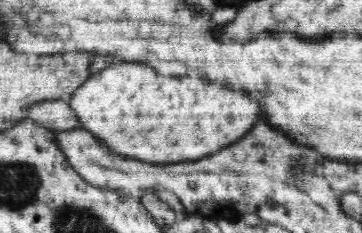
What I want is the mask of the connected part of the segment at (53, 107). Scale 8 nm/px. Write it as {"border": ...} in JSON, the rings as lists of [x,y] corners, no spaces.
{"border":[[[59,99],[44,101],[29,111],[29,117],[39,126],[47,129],[67,131],[81,128],[75,112],[69,106],[69,100]]]}

